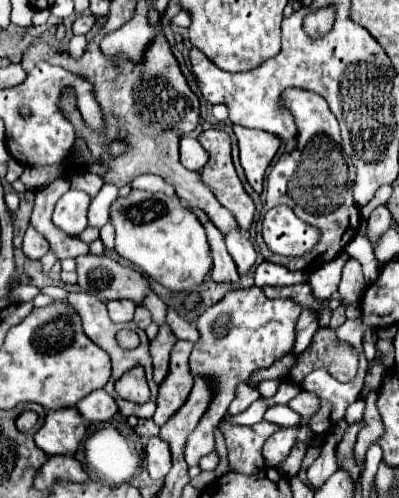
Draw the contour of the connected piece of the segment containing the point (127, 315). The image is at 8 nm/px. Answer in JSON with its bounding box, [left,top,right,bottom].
[108,300,134,322]

